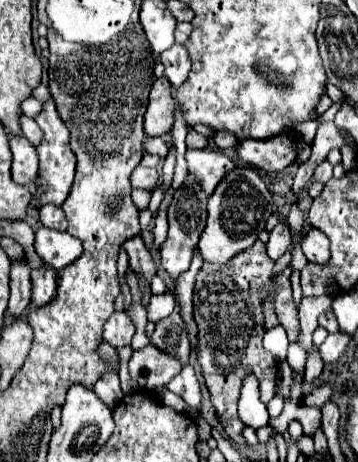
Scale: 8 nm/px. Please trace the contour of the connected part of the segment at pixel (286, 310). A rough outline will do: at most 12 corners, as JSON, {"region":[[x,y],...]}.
{"region":[[260,240],[196,276],[198,362],[226,434],[244,372],[276,394],[278,362],[262,346],[274,298],[300,336],[290,266],[276,278]]}

